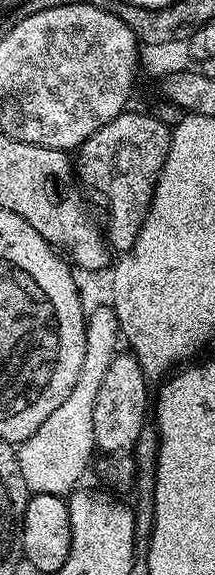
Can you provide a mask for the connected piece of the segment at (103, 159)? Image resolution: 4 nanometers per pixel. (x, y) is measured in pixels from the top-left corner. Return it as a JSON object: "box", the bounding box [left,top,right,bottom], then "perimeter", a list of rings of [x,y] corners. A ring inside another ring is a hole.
{"box":[77,110,171,253],"perimeter":[[[124,110],[111,122],[106,122],[92,136],[88,137],[77,149],[77,176],[80,181],[88,180],[101,195],[107,199],[107,212],[111,215],[111,225],[105,228],[105,239],[116,253],[128,252],[137,242],[139,227],[145,222],[145,218],[151,209],[151,199],[155,193],[155,187],[159,181],[161,170],[165,166],[165,158],[169,154],[171,145],[171,128],[165,122],[161,122],[155,115],[143,112],[131,112]]]}

